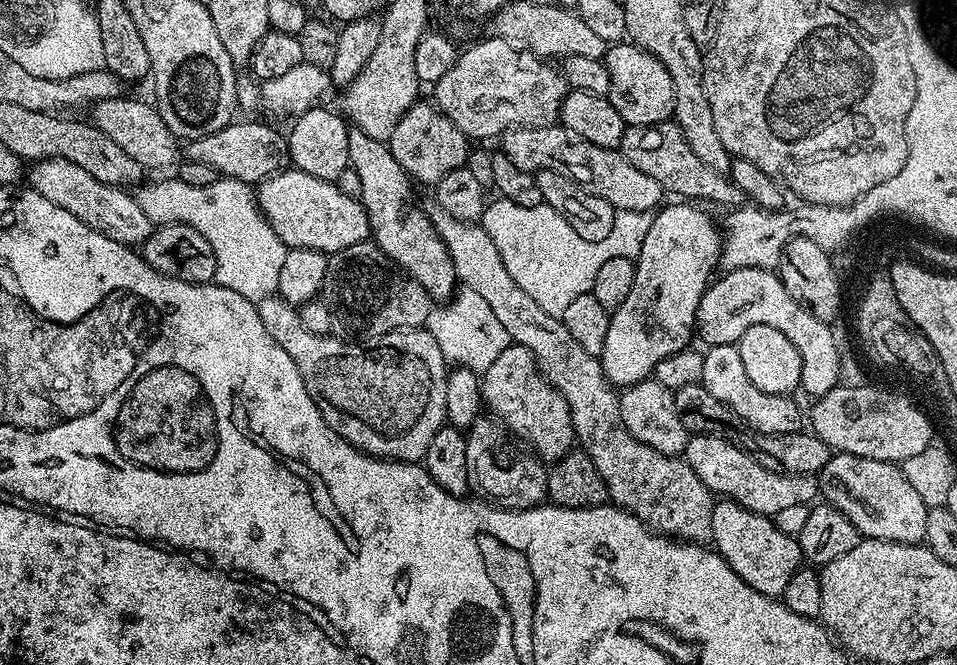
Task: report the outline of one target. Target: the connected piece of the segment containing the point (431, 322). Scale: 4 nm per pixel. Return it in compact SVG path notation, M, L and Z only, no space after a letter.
M461 285L447 304L433 305L430 314L427 315L426 322L423 327L436 340L445 361L452 366L472 368L477 372L483 372L488 369L490 363L502 354L502 350L511 343L506 328L499 321L493 309L486 303L485 299L475 293L470 287Z

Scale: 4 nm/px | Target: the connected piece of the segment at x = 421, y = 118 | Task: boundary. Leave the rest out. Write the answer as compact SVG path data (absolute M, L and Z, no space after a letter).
M417 102L401 118L398 126L394 126L394 134L390 141L394 158L400 163L401 169L407 172L413 181L421 180L428 186L434 186L450 170L465 167L470 151L469 137L465 136L446 114L442 114L435 103Z

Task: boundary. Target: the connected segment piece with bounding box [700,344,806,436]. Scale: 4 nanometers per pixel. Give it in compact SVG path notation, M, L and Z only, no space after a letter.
M713 344L704 352L704 365L700 383L718 400L728 407L729 413L737 416L741 425L762 434L794 434L806 428L806 412L791 395L766 394L766 390L758 390L754 382L750 382L750 374L746 374L746 366L742 366L742 354L736 344Z

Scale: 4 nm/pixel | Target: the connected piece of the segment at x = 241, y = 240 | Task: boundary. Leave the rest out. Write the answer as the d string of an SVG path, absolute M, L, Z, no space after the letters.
M221 177L217 182L206 187L187 185L177 178L158 184L148 183L139 185L134 192L135 200L142 208L142 212L156 226L170 223L194 226L214 250L215 283L223 288L234 290L235 293L255 304L276 292L280 267L288 247L278 238L278 234L274 233L273 227L260 211L257 195L251 185L228 177Z

